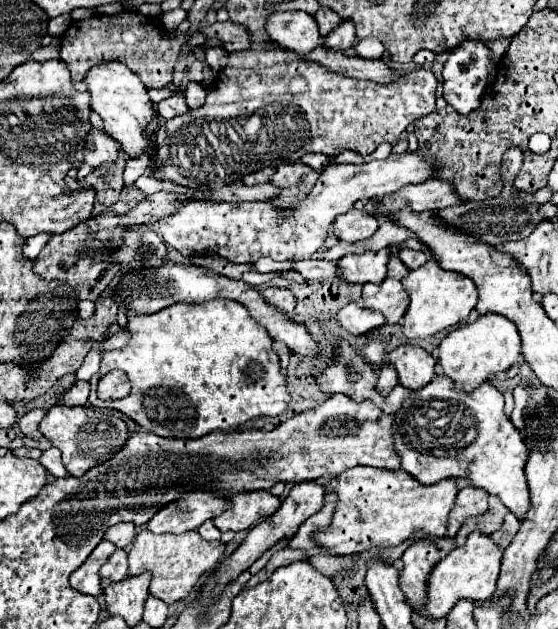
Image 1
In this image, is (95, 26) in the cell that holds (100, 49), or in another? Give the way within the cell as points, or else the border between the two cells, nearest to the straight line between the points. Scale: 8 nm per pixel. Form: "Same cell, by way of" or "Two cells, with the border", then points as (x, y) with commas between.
Same cell, by way of (103, 34)

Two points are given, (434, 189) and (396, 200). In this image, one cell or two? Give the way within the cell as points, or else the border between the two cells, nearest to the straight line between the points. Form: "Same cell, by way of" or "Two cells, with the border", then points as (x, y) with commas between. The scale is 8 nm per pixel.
Same cell, by way of (415, 193)

